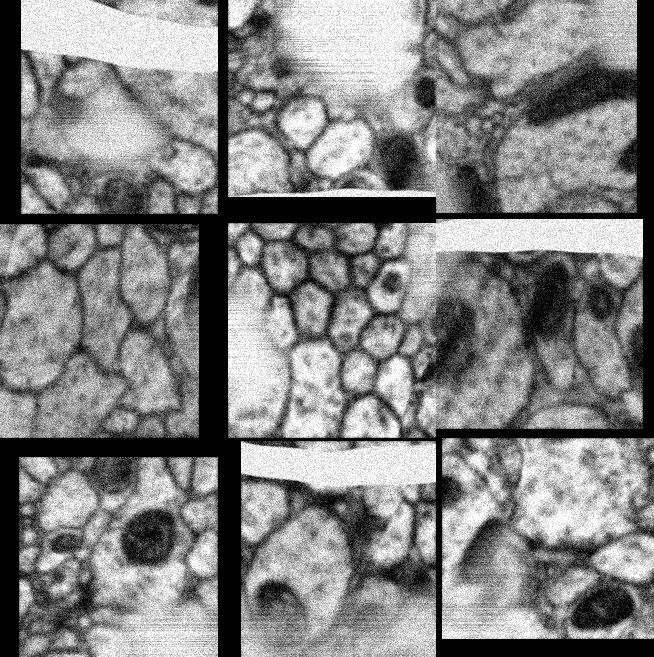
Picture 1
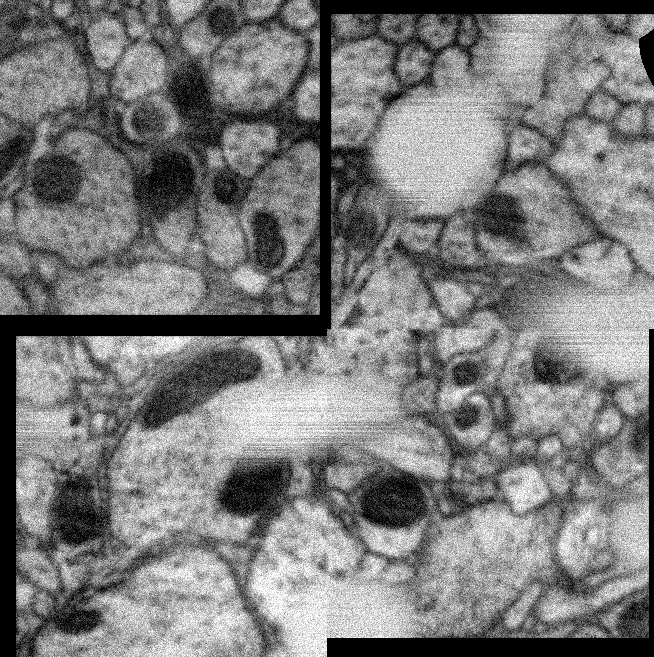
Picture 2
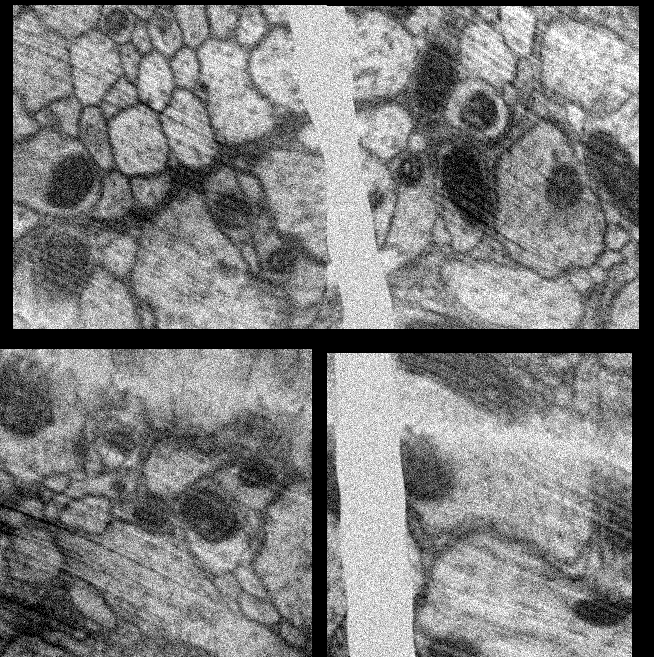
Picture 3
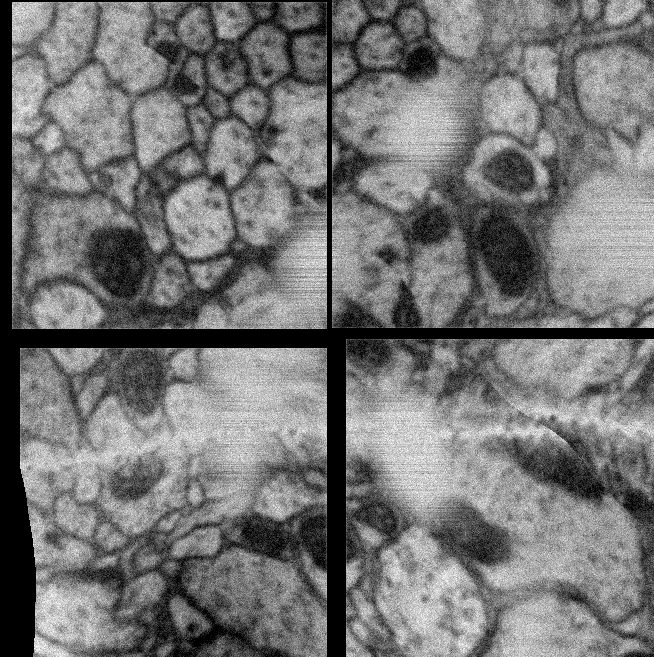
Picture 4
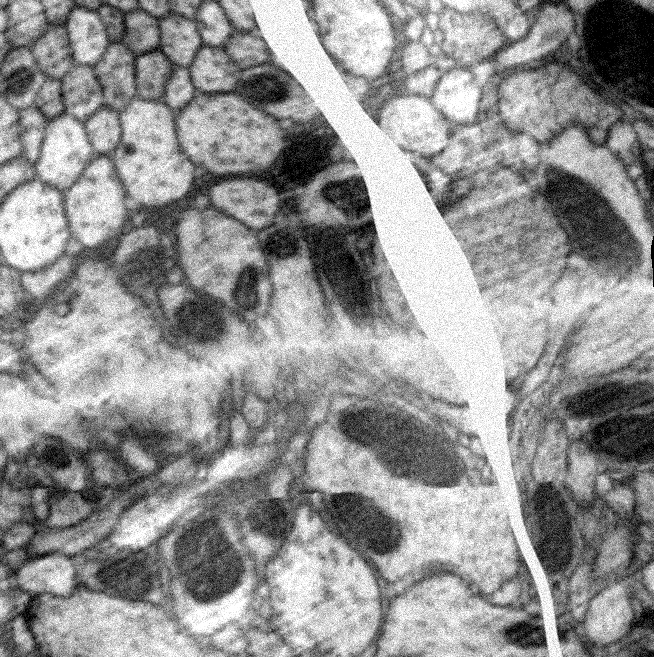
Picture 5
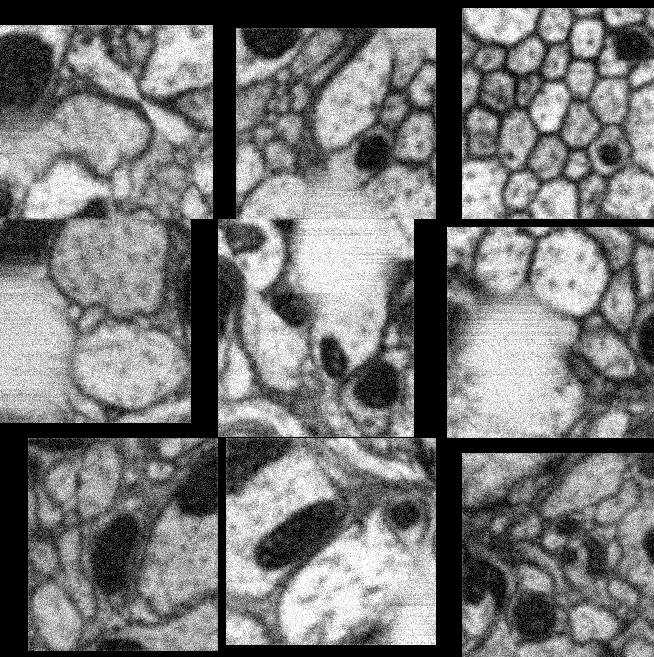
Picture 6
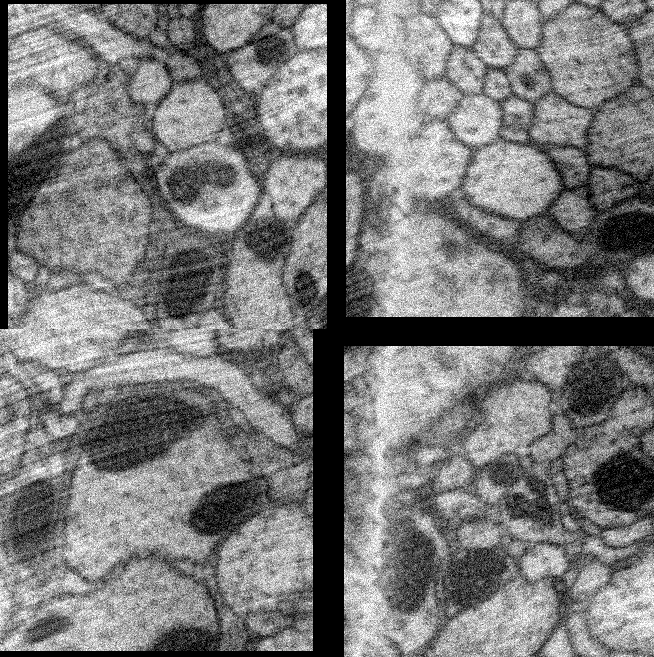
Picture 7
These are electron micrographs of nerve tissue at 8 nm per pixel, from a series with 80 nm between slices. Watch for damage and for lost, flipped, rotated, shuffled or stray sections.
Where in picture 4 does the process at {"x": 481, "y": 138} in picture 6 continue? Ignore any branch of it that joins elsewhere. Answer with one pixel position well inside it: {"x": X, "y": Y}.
{"x": 314, "y": 51}

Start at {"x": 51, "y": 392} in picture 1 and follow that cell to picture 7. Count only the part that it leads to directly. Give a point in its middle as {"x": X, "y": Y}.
{"x": 635, "y": 131}

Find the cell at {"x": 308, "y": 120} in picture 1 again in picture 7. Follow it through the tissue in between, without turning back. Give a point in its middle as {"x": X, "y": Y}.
{"x": 151, "y": 81}

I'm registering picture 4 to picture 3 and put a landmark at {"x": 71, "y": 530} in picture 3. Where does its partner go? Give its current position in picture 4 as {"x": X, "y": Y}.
{"x": 177, "y": 564}

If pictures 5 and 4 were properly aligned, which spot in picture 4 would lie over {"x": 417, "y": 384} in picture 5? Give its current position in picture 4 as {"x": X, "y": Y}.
{"x": 537, "y": 371}

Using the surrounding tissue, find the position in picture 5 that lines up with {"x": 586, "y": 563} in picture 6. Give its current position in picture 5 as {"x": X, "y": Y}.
{"x": 66, "y": 503}

